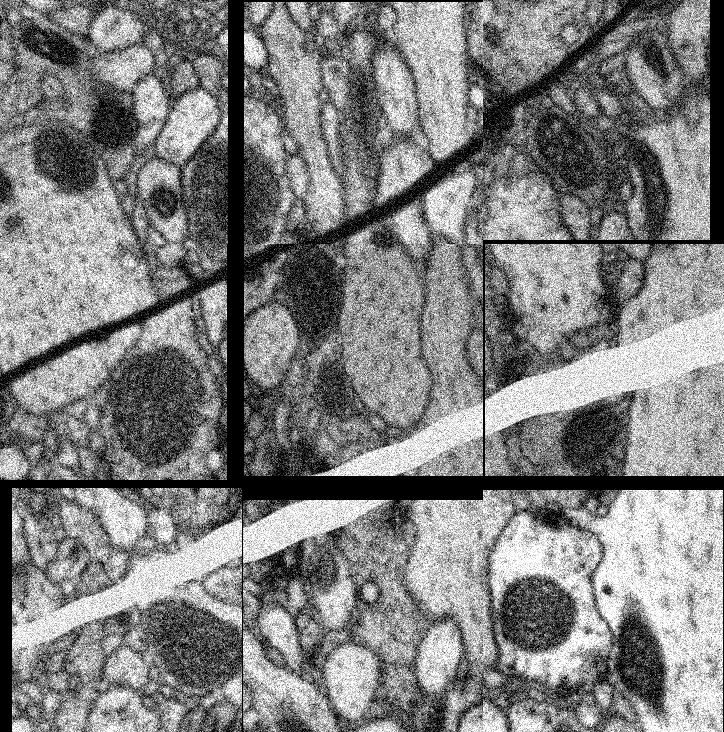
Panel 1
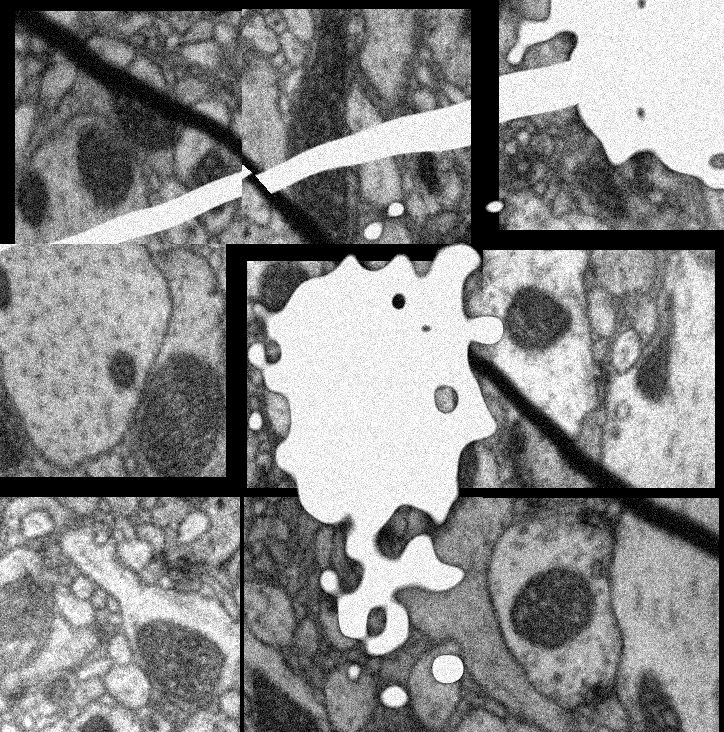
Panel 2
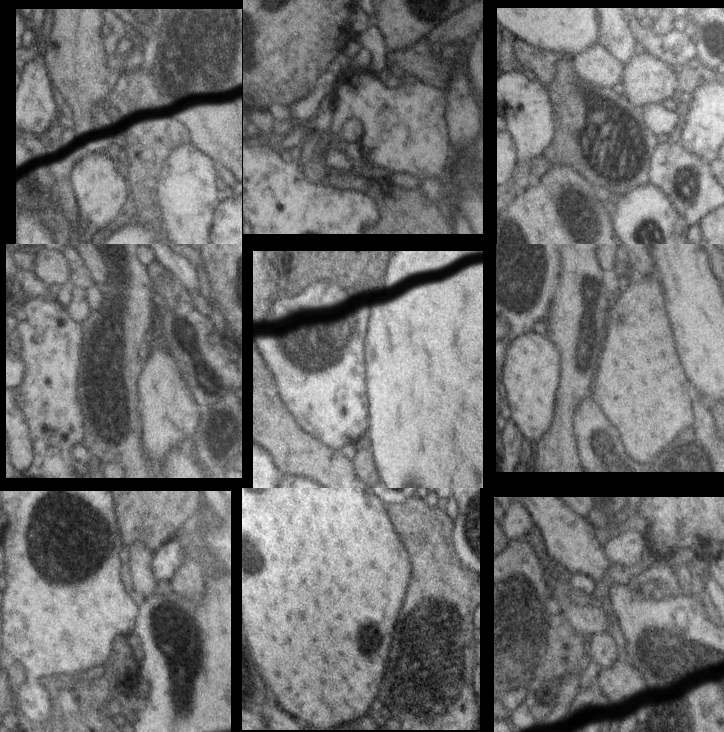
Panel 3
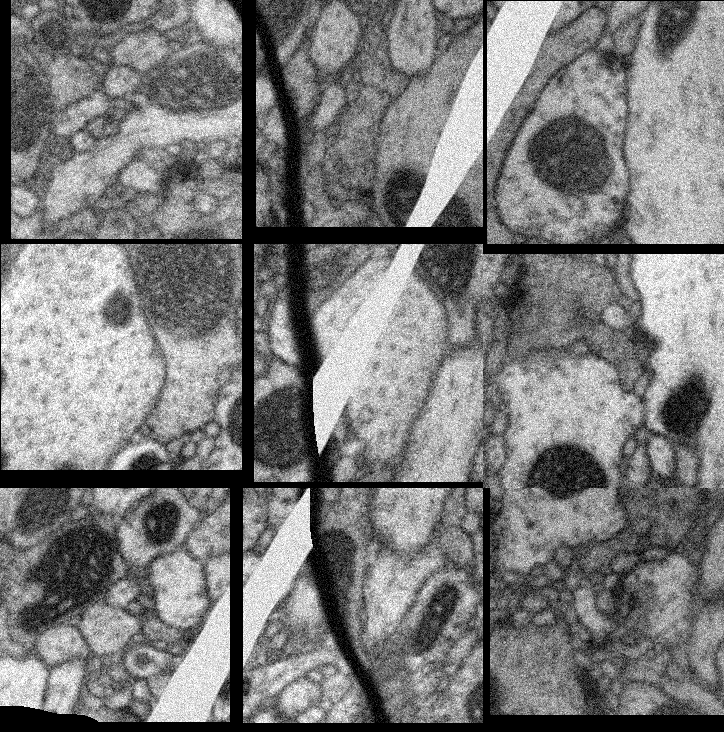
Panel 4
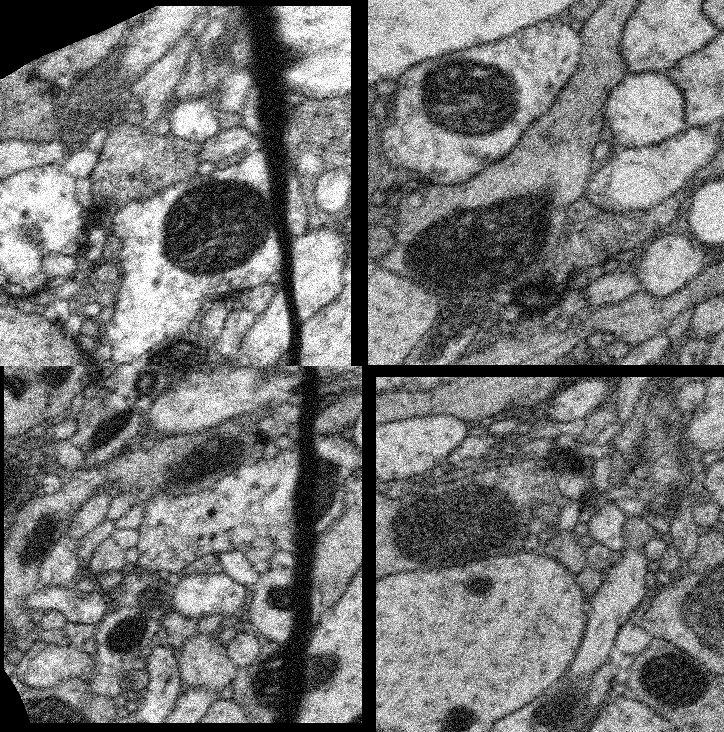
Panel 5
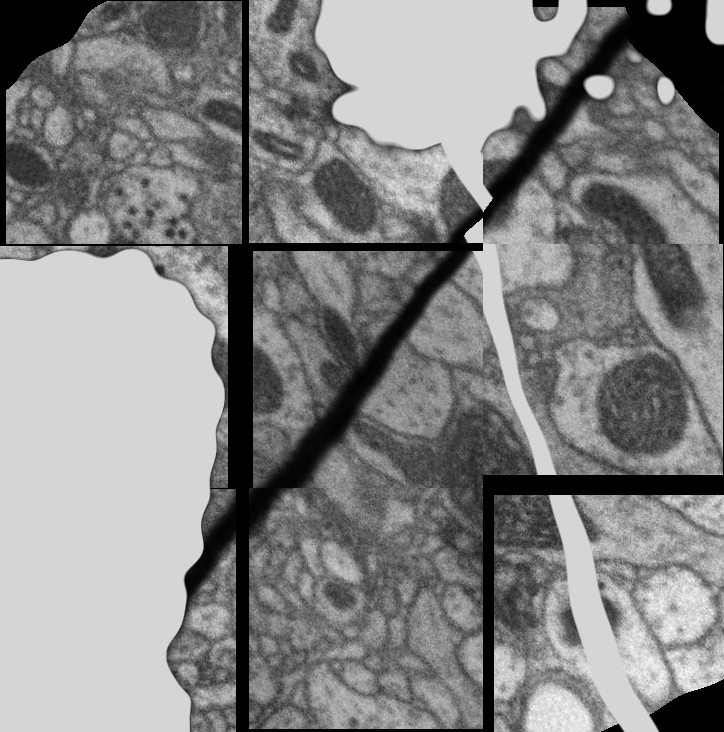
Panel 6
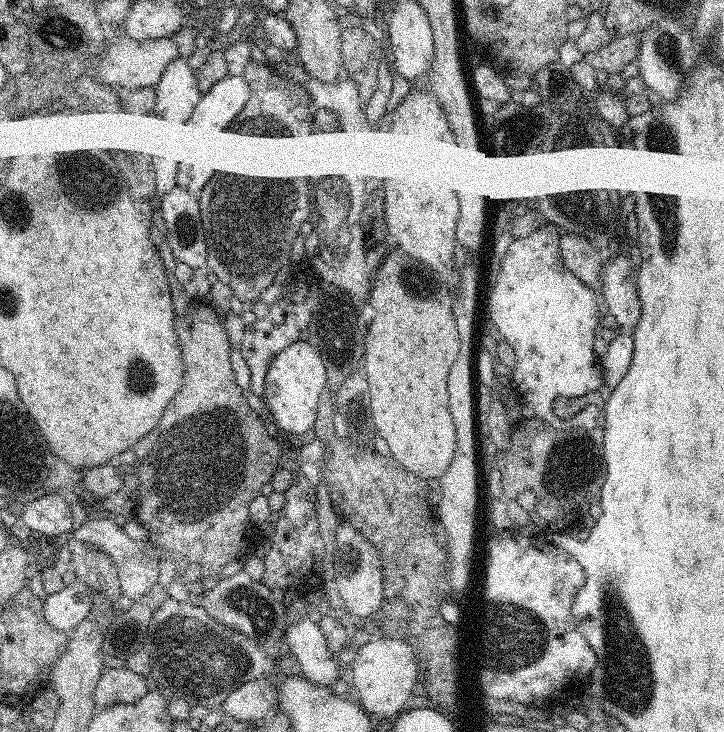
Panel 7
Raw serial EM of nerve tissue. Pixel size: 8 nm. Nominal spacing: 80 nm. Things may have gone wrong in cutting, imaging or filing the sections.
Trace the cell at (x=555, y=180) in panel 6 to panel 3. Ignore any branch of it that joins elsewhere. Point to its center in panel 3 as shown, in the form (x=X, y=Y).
(x=140, y=557)

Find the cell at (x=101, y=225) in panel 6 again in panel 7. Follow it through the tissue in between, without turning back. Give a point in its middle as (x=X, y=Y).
(x=219, y=107)

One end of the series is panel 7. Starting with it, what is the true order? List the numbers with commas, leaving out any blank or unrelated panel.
7, 1, 2, 4, 3, 5, 6

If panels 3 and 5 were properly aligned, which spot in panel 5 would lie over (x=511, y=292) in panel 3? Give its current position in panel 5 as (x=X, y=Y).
(x=323, y=481)

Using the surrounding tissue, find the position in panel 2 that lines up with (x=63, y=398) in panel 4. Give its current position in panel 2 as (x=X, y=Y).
(x=73, y=284)

